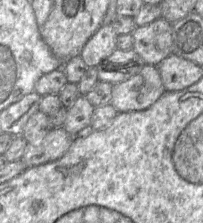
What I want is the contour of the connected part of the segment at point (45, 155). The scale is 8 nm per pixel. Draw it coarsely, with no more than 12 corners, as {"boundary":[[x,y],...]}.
{"boundary":[[53,128],[39,144],[28,143],[19,161],[27,168],[55,161],[75,137]]}

